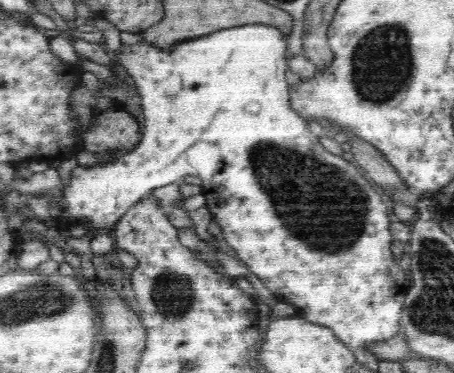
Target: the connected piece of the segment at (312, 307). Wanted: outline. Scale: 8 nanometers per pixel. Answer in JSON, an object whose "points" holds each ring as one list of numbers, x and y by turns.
{"points":[[243,24,229,30,219,30,193,40,175,44,172,48,157,48,146,41,136,45,126,46,121,44,116,56,120,64,125,67,129,76,135,81,138,94,141,97,141,108,143,108,143,133,137,148,123,152,117,160,107,164,99,164,93,168,75,167,71,172,68,185,63,186,60,197,53,197,50,193,33,194,45,197,49,201,51,211,59,219,60,226,70,228,71,226,87,226,91,223,97,228,105,228,116,224,116,222,132,207,138,200,148,195,152,189,164,187,172,182,180,182,182,176,199,176,202,180,202,194,206,198,205,215,217,220,217,224,223,230,223,238,227,244,237,252,239,260,242,260,253,274,256,274,266,288,273,292,277,302,288,302,303,311,301,318,310,323,320,323,329,327,353,352,357,349,367,350,374,342,387,340,399,332,399,323,402,316,402,306,407,291,410,288,404,270,395,260,391,253,391,242,393,238,389,233,391,220,387,213,387,206,383,203,381,196,369,186,369,182,359,174,359,170,341,156,328,152,319,142,319,138,309,131,307,120,301,117,297,111,289,105,289,84,285,81,285,72,288,64,285,56,287,50,287,38,274,26,268,24]]}

